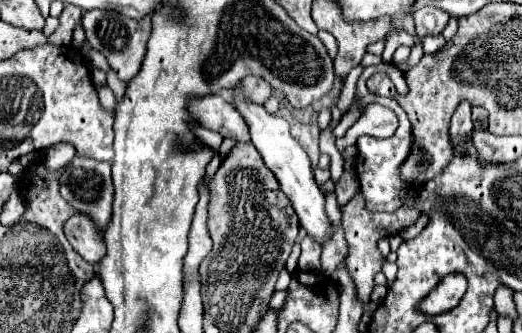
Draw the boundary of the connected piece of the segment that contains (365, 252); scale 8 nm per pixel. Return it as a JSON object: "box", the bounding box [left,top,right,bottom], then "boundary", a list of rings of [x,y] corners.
{"box":[343,190,421,314],"boundary":[[[359,190],[347,206],[343,206],[343,230],[345,230],[345,240],[349,246],[349,256],[353,256],[353,264],[359,264],[359,268],[351,268],[351,276],[357,284],[357,292],[359,292],[359,300],[365,304],[365,314],[367,310],[367,302],[369,302],[369,294],[373,290],[373,276],[381,270],[383,266],[383,256],[377,250],[377,240],[381,238],[389,238],[399,234],[401,230],[409,228],[411,224],[415,224],[415,220],[421,216],[421,210],[413,204],[403,204],[401,208],[397,208],[395,212],[369,212],[365,206],[365,198],[363,192]]]}

